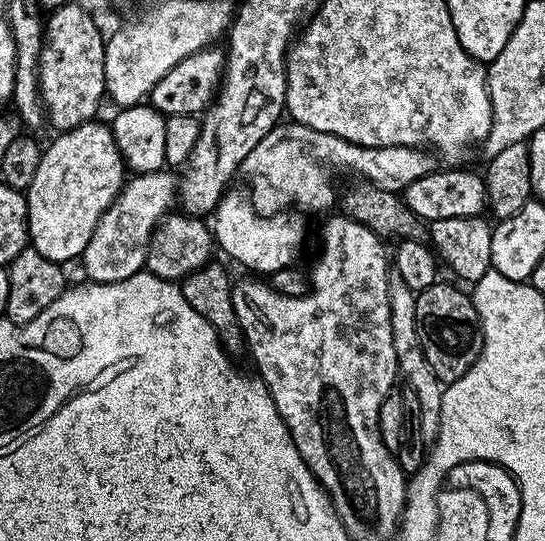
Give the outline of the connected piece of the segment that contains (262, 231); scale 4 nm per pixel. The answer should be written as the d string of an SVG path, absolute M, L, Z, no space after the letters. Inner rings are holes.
M226 191L223 193L221 200L218 202L218 208L214 210L212 214L212 232L214 235L214 240L216 242L217 248L219 250L223 249L224 252L227 253L228 256L231 257L234 261L239 261L240 264L243 265L246 269L251 269L251 274L254 275L262 275L258 273L278 273L281 269L286 269L290 264L293 263L294 260L298 257L298 252L302 249L302 244L306 241L306 225L301 221L298 217L289 217L286 213L278 213L275 217L261 217L260 214L254 213L254 209L250 206L250 201L245 197L242 193L232 193L232 191Z

